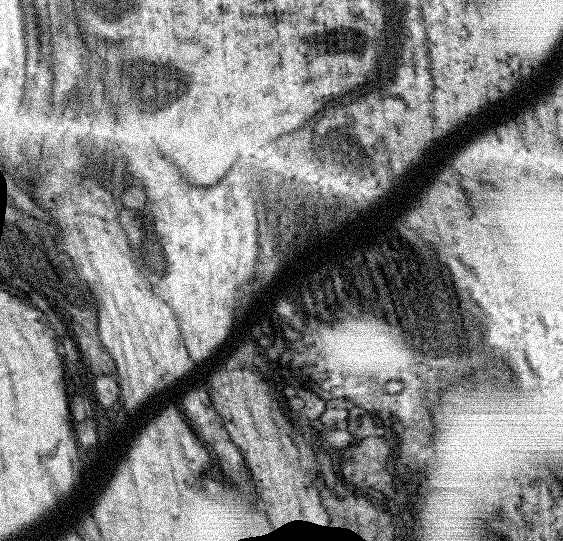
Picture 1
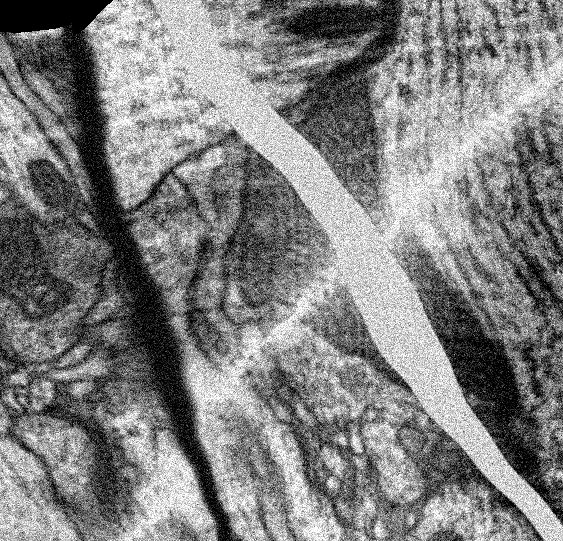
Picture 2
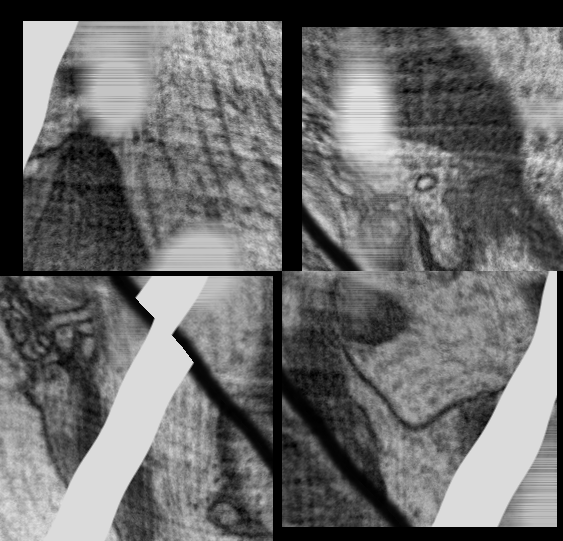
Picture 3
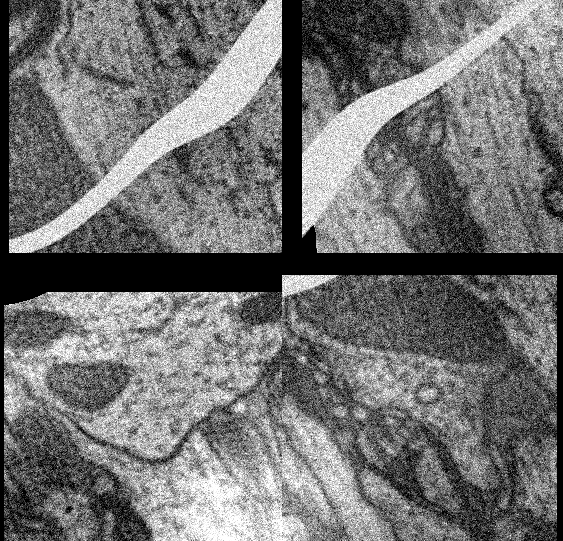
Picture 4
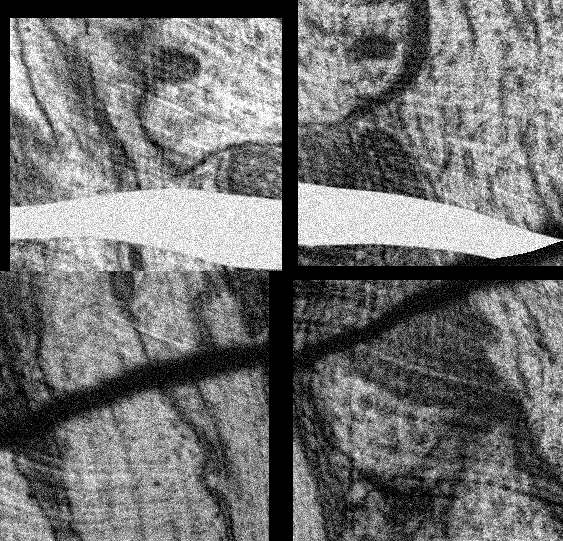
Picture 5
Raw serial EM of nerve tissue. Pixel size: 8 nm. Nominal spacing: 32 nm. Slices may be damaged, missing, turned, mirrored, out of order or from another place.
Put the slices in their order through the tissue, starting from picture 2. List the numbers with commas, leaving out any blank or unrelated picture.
2, 3, 4, 1, 5

